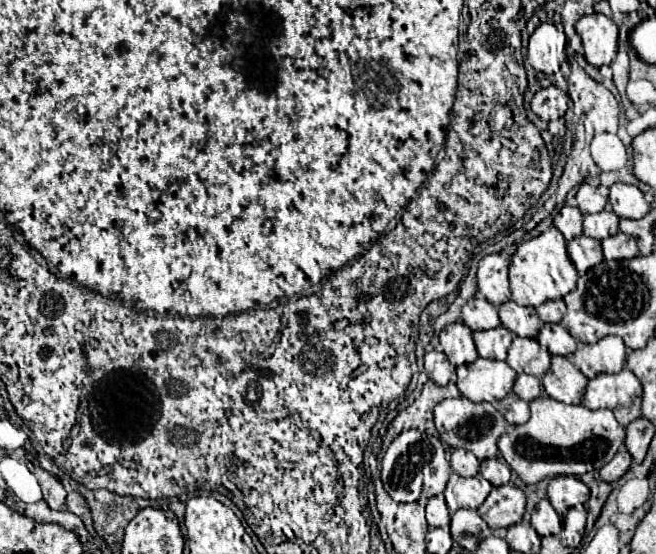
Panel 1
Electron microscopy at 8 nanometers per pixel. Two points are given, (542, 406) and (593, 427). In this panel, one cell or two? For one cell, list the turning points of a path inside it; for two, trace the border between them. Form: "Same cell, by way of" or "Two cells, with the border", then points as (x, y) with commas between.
Same cell, by way of (570, 422)

